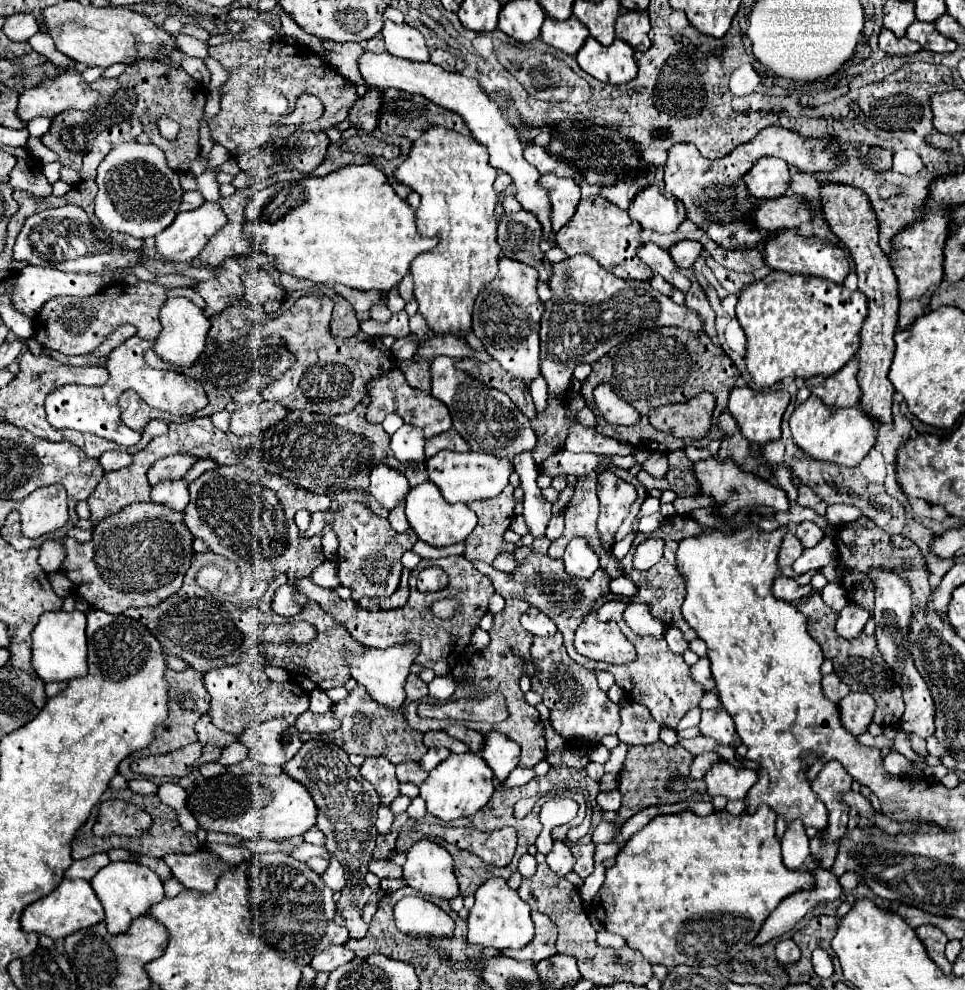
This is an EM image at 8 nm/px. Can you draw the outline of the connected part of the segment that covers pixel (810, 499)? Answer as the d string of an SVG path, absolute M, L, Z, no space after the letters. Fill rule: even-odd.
M799 486L799 504L801 506L807 506L811 510L815 510L819 516L825 516L825 508L827 504L809 488L809 486Z

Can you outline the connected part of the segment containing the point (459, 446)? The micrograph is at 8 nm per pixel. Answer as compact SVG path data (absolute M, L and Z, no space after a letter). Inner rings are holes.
M447 430L441 436L435 436L431 440L427 440L425 444L425 456L431 458L441 450L455 450L455 452L469 452L469 444L457 434L457 430Z

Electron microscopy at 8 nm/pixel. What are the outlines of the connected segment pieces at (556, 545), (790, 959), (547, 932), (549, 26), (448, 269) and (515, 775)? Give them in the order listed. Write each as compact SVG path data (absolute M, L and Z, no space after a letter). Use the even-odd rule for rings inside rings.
M604 460L597 467L597 470L591 472L588 475L578 478L578 482L574 490L574 496L564 509L565 525L563 533L559 538L557 538L557 540L555 540L555 542L553 542L553 544L551 544L551 546L549 546L549 556L551 556L551 558L561 558L561 556L563 556L563 552L565 552L565 546L567 546L569 538L575 538L575 536L577 536L577 532L579 532L579 536L583 534L583 538L587 538L589 546L599 556L600 567L607 570L611 578L619 578L619 576L623 574L623 570L618 570L616 558L609 557L602 548L596 525L597 517L599 516L599 499L596 493L597 474L605 470L605 468L608 468L613 472L617 469L617 467L614 466L611 462L609 462L608 460ZM577 528L579 528L579 530L577 530Z
M781 940L779 944L777 944L777 950L775 950L775 954L777 954L777 960L781 962L781 964L795 964L799 958L801 958L801 950L799 950L799 946L793 942L793 940Z
M531 912L533 924L535 924L535 938L531 940L531 944L527 944L525 948L519 950L505 950L503 954L509 958L517 958L517 960L545 960L553 954L557 954L555 942L557 942L557 928L555 924L539 912Z
M547 16L541 26L541 40L571 56L577 54L577 50L585 44L587 38L589 38L589 30L575 16L563 22Z
M429 128L419 140L413 142L409 158L397 168L395 176L399 182L411 186L419 196L421 204L415 212L417 230L421 236L439 238L439 244L431 252L423 252L411 264L411 276L415 282L415 300L419 302L419 312L427 320L427 326L435 334L457 334L461 330L471 330L471 312L479 290L497 276L497 262L501 256L501 246L497 244L497 218L495 202L497 194L493 190L497 170L489 164L485 148L459 132L449 132L447 128Z
M517 766L517 768L509 774L507 782L503 782L501 786L523 786L523 784L527 784L527 782L533 780L533 778L535 778L535 770L533 770L533 768L521 768L521 766Z

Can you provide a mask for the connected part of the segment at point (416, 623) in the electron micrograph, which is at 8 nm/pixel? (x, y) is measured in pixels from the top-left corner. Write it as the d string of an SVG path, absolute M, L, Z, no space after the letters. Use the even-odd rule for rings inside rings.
M447 556L447 558L437 558L437 560L421 560L411 570L411 596L409 596L407 604L401 606L401 608L395 608L395 610L379 610L379 612L363 610L353 600L341 600L333 590L317 586L309 576L293 580L293 586L299 592L303 592L309 600L317 602L327 614L331 614L341 626L347 628L347 632L353 636L353 640L357 640L363 646L369 646L369 648L387 648L387 646L395 646L395 644L403 644L403 642L417 642L421 652L415 658L415 662L419 662L425 668L431 668L437 676L445 676L445 674L451 672L451 668L455 666L455 662L459 658L459 652L463 648L467 648L473 630L479 626L479 620L487 612L487 602L489 602L491 594L495 594L491 580L487 576L479 574L473 568L473 564L469 560L465 560L463 556ZM433 564L441 566L449 574L449 586L447 586L449 588L449 596L457 596L457 600L461 600L461 608L457 608L457 616L453 616L451 620L435 618L433 612L431 612L433 594L423 594L415 586L417 574L423 568L433 566Z

